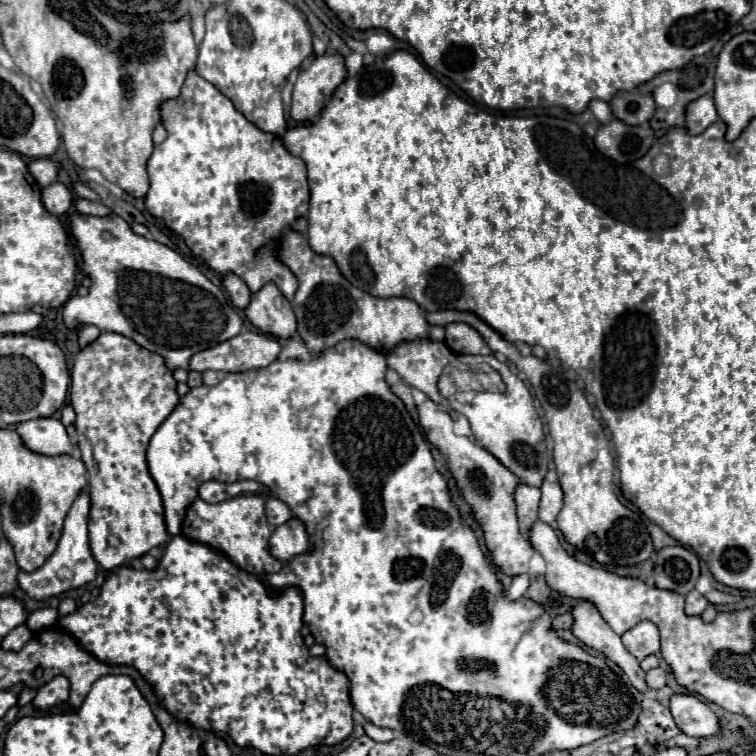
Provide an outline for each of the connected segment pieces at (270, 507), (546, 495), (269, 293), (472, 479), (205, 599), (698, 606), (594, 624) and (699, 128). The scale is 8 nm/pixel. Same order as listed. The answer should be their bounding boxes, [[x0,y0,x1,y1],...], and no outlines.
[[265,497,292,527],[538,479,562,525],[244,283,296,339],[416,399,534,575],[58,535,352,755],[686,589,708,615],[572,601,646,693],[686,95,718,135]]

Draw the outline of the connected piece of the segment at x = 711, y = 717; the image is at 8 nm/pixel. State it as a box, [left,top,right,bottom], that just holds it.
[670,693,722,739]

